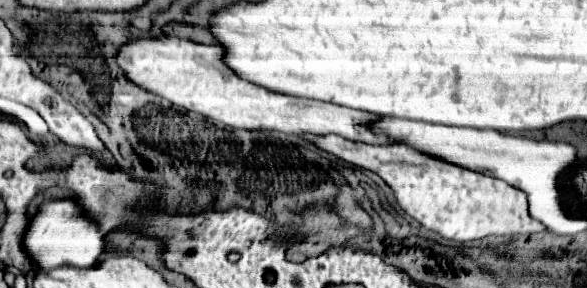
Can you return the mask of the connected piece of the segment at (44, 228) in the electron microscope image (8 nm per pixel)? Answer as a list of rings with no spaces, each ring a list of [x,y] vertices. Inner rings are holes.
[[[73,199],[43,203],[33,215],[29,229],[25,231],[23,245],[39,271],[49,271],[63,264],[73,264],[79,268],[91,267],[103,251],[115,251],[115,247],[103,239],[99,225],[87,217]]]

